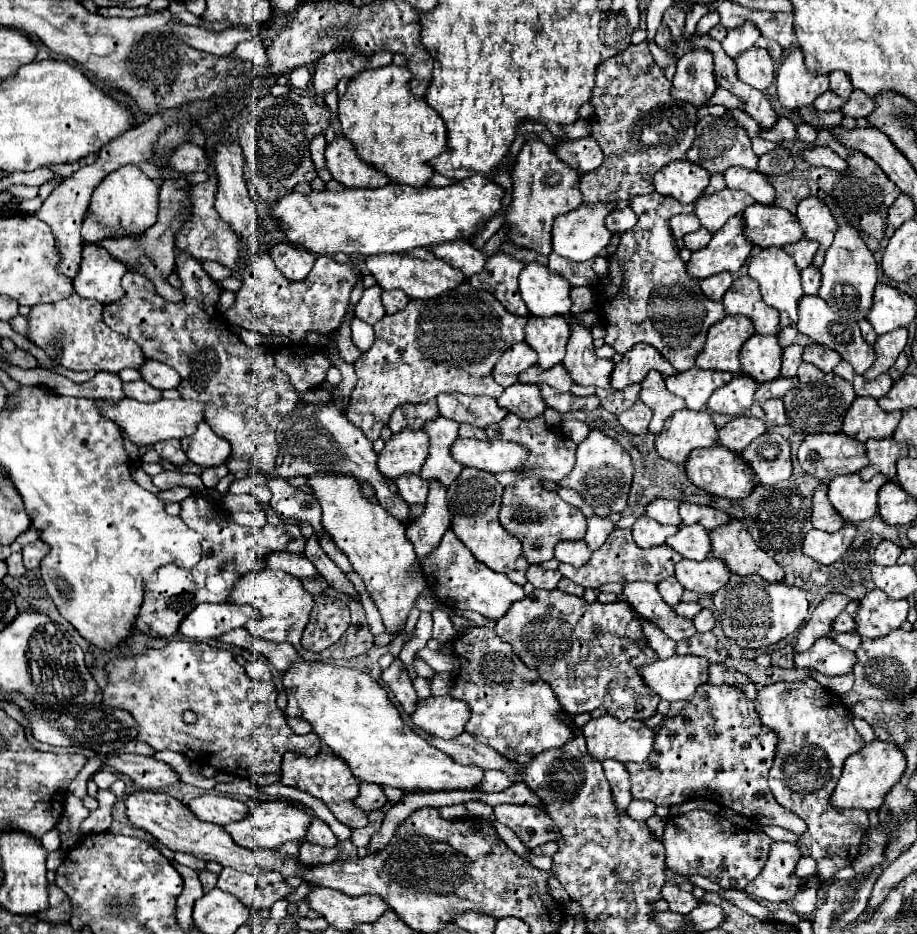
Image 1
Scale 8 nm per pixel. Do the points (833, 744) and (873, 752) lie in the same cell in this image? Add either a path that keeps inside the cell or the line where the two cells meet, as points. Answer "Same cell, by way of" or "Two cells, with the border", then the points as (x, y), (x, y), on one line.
Two cells, with the border (866, 743), (859, 752), (845, 760), (841, 778), (838, 779), (830, 799)

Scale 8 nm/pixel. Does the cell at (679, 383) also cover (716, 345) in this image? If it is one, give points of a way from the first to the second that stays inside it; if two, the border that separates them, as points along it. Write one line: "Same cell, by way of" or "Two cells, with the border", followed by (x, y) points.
Two cells, with the border (695, 367), (702, 368), (703, 370), (731, 372), (731, 374), (734, 375)

